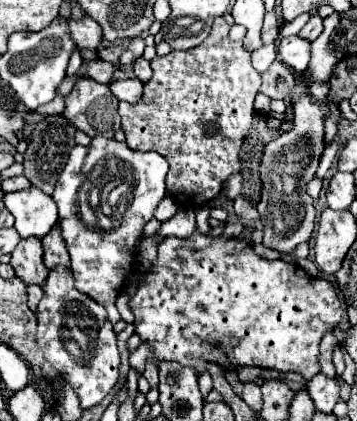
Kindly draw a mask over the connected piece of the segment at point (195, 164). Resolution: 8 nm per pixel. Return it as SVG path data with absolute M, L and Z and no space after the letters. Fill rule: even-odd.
M216 17L206 41L188 51L170 51L166 57L156 57L152 65L152 79L144 83L144 95L138 103L120 101L118 113L122 117L122 131L132 149L158 151L170 163L166 177L168 193L188 197L190 207L200 207L218 197L224 181L232 173L240 173L240 147L252 125L254 97L260 89L260 73L252 67L250 53L242 43L228 39L230 25L224 17Z

